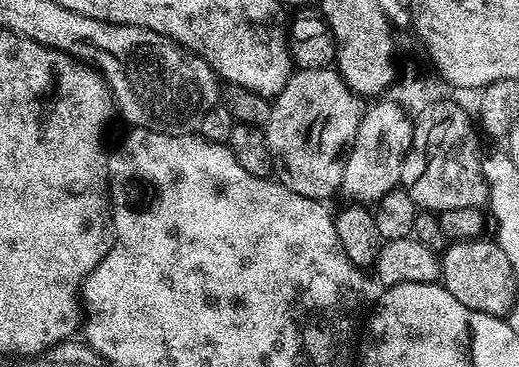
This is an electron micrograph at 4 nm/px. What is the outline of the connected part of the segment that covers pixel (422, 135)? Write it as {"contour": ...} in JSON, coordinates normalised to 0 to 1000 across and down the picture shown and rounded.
{"contour":[[[840,275],[802,316],[796,390],[773,452],[771,507],[807,569],[848,580],[861,569],[933,567],[940,556],[942,507],[927,458],[931,409],[919,392],[921,360],[908,313],[906,324],[884,283],[854,275]]]}

